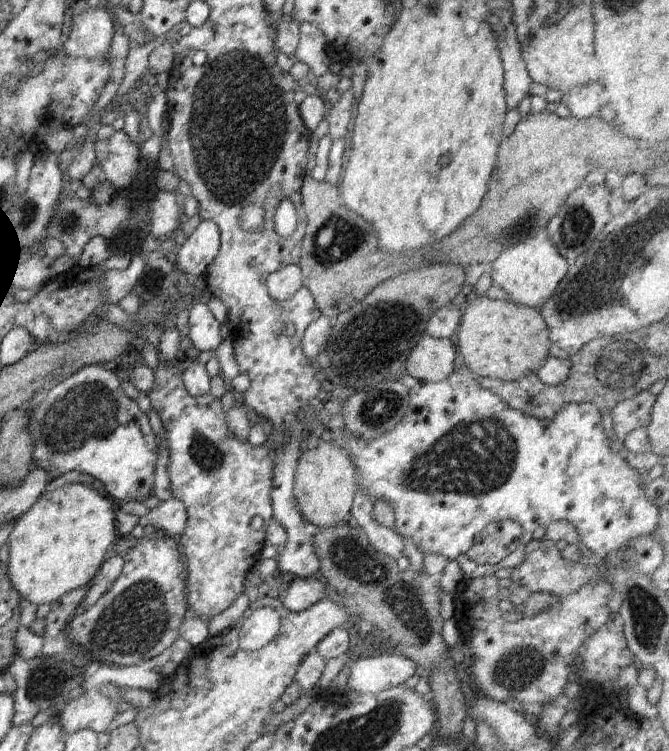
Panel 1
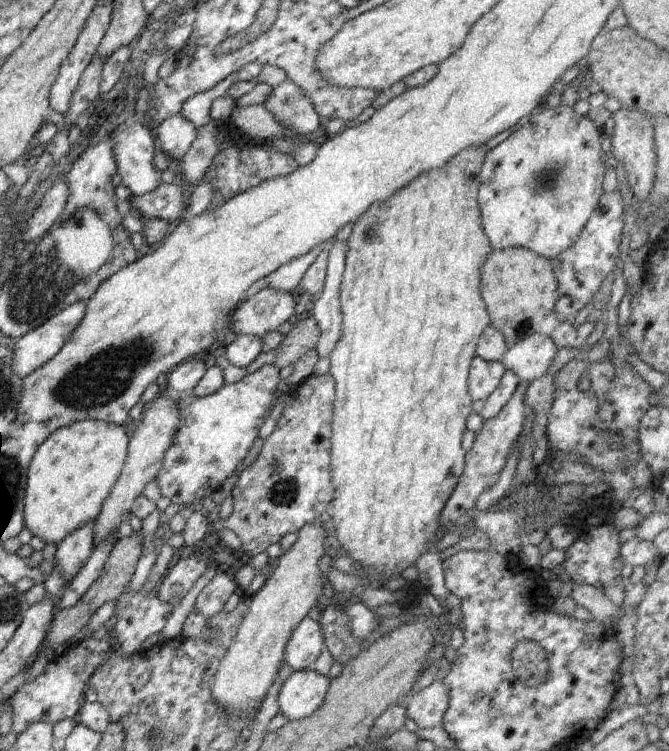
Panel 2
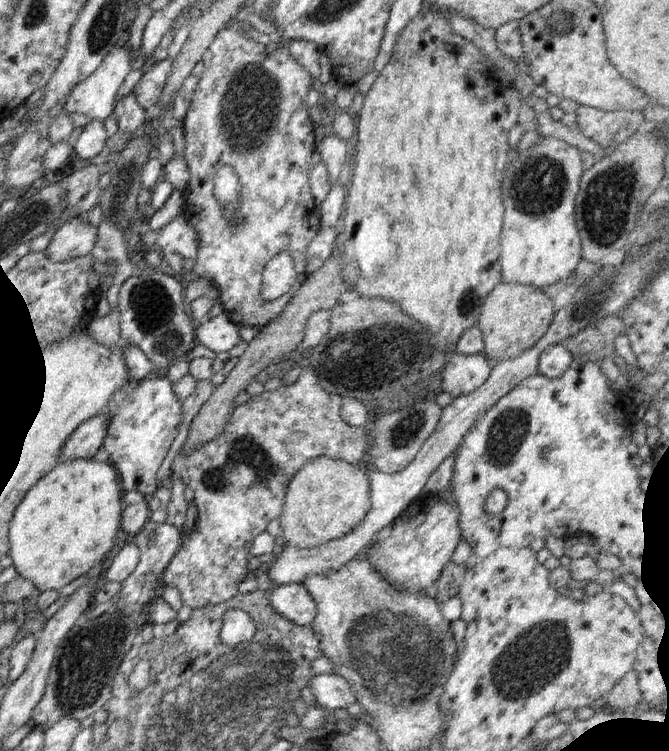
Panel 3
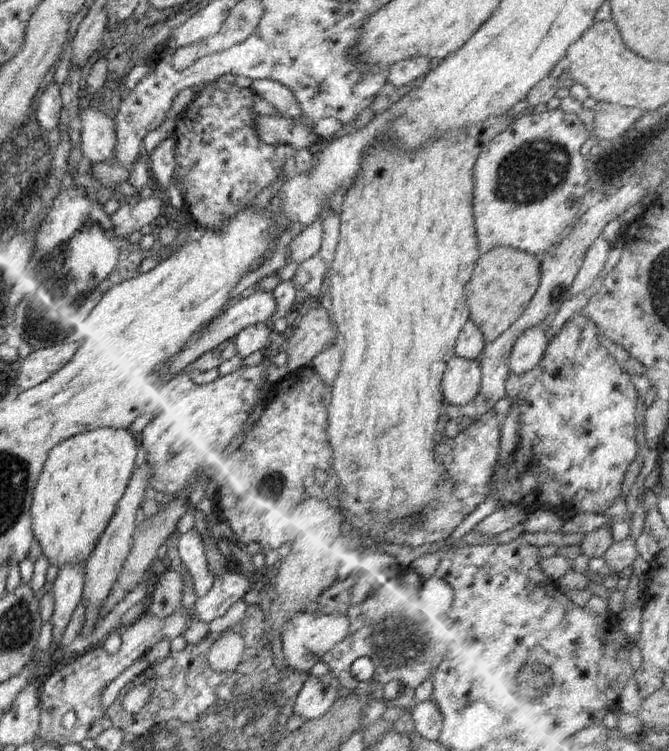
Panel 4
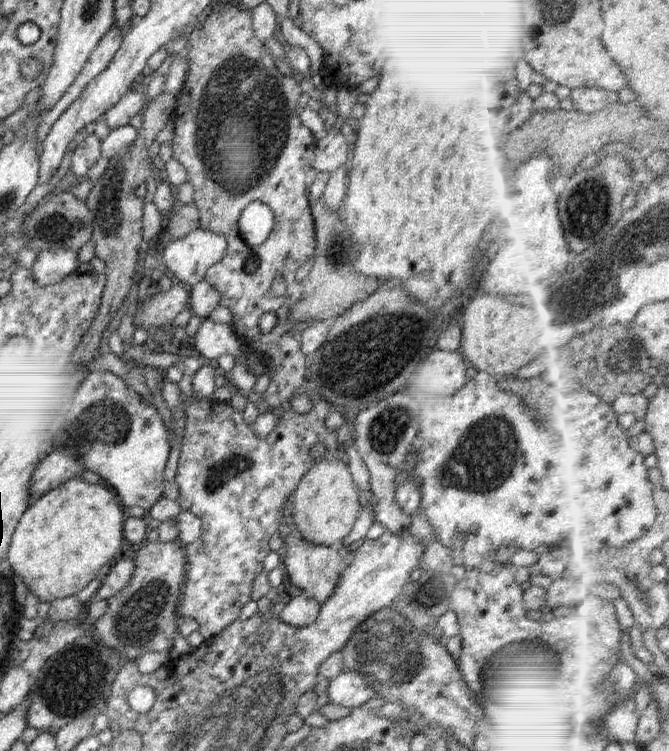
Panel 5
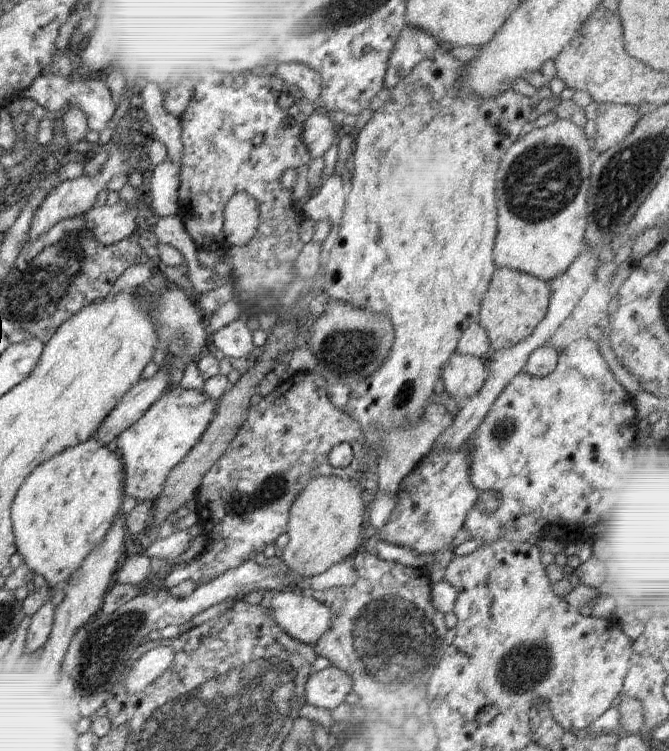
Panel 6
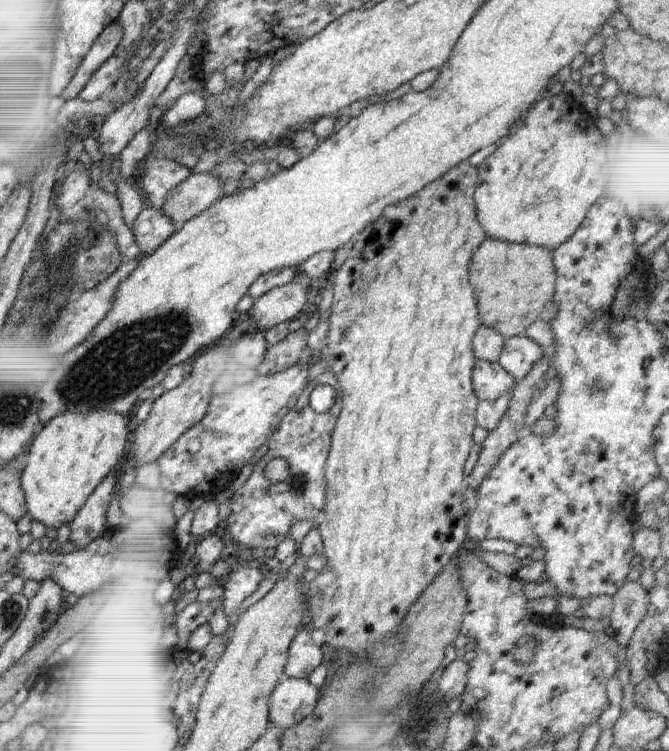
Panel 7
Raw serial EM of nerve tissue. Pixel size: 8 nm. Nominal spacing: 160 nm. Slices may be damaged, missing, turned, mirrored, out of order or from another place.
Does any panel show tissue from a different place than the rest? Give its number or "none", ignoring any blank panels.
none

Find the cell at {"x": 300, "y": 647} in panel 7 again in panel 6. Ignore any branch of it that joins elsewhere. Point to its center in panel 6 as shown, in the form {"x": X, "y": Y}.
{"x": 304, "y": 618}

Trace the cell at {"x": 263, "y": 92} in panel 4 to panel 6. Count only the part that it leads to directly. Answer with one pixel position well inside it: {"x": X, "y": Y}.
{"x": 307, "y": 79}

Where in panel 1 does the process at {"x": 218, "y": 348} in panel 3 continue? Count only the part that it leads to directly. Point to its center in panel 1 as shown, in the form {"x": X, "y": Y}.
{"x": 204, "y": 331}

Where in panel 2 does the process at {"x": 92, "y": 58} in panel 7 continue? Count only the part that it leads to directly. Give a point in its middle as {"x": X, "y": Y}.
{"x": 128, "y": 20}

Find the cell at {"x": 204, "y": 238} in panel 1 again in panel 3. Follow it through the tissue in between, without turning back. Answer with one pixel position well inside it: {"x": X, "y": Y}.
{"x": 180, "y": 245}

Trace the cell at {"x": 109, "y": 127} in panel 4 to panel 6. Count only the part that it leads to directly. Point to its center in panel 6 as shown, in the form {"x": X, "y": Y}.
{"x": 54, "y": 93}

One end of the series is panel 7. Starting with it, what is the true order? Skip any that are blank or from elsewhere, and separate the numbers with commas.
7, 2, 4, 6, 3, 5, 1

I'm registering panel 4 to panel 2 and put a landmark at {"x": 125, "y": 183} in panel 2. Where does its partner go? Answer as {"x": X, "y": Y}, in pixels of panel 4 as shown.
{"x": 121, "y": 189}

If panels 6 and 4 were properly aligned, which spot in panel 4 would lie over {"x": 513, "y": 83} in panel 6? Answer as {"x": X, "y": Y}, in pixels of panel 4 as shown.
{"x": 506, "y": 82}

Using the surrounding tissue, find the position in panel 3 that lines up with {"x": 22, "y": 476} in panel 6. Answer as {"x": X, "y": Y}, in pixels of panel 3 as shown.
{"x": 23, "y": 476}

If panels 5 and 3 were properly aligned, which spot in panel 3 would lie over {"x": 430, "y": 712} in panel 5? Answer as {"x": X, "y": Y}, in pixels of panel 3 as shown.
{"x": 436, "y": 721}

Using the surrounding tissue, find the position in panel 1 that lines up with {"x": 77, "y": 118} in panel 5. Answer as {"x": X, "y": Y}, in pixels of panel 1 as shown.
{"x": 76, "y": 111}

